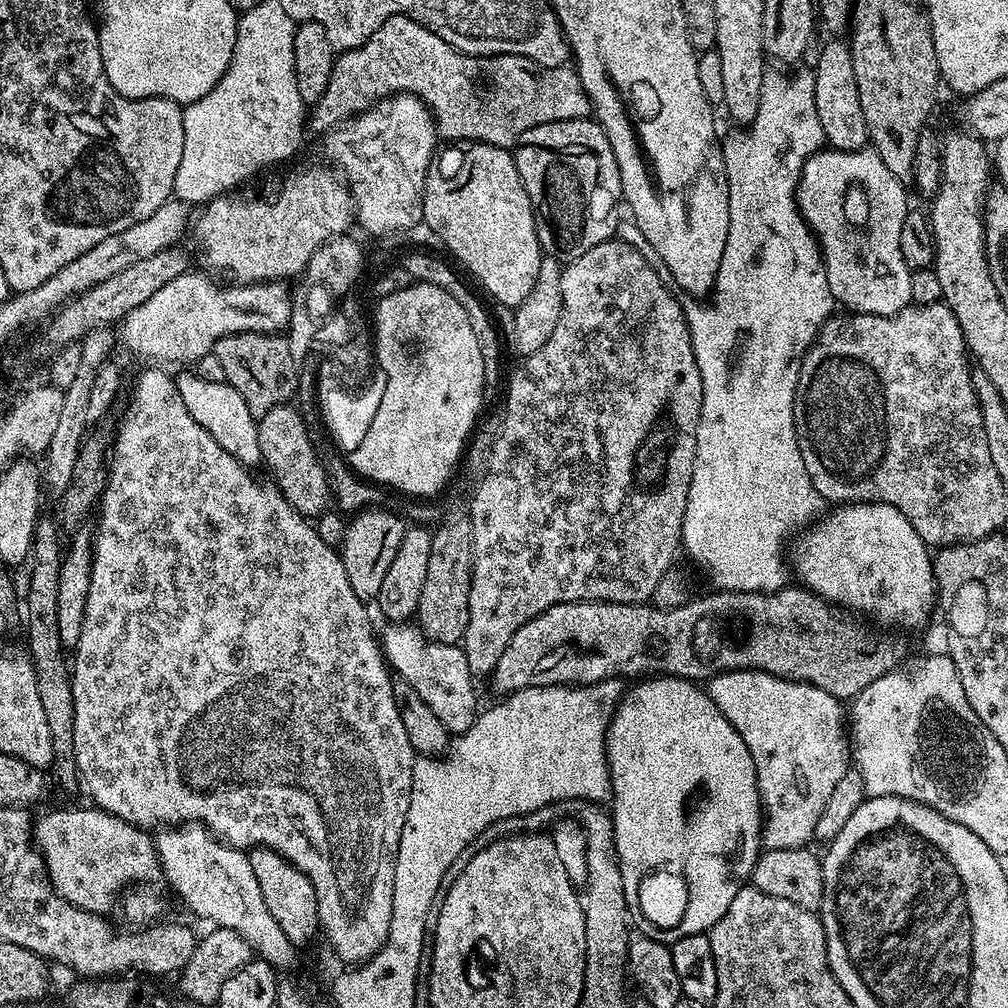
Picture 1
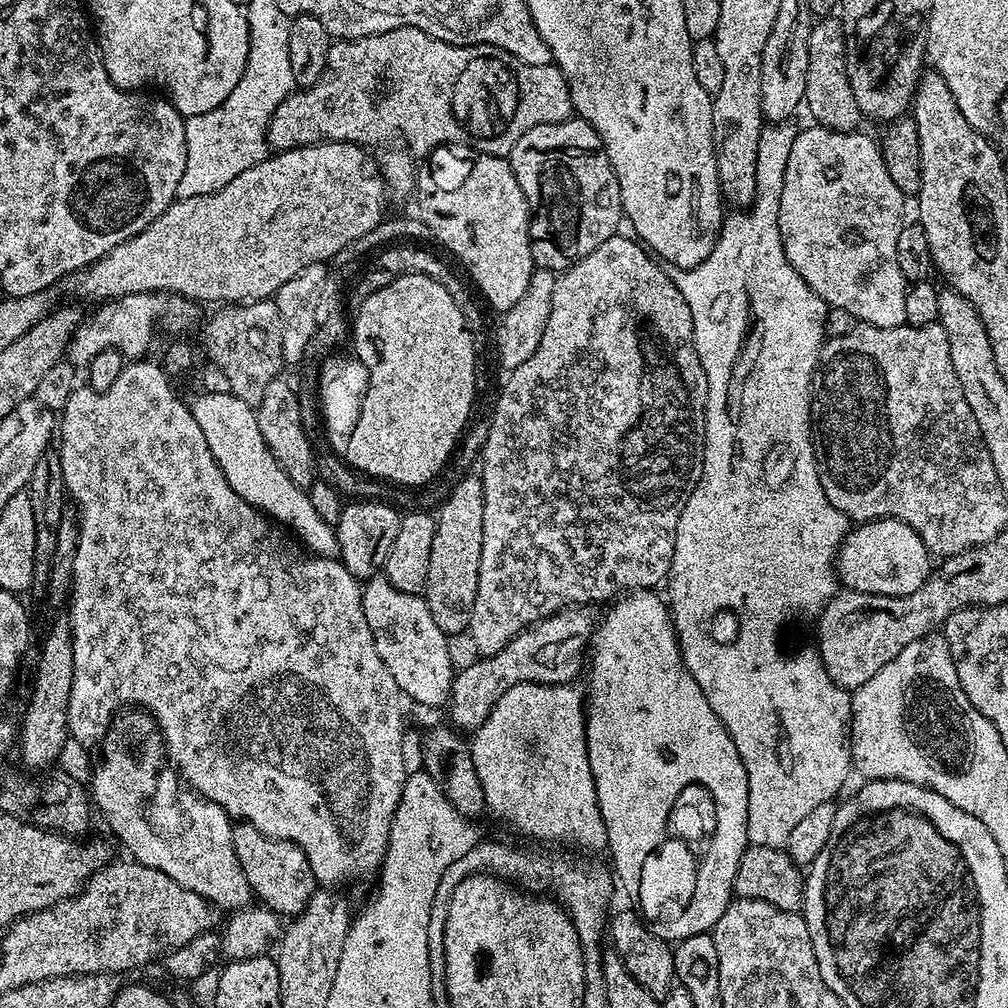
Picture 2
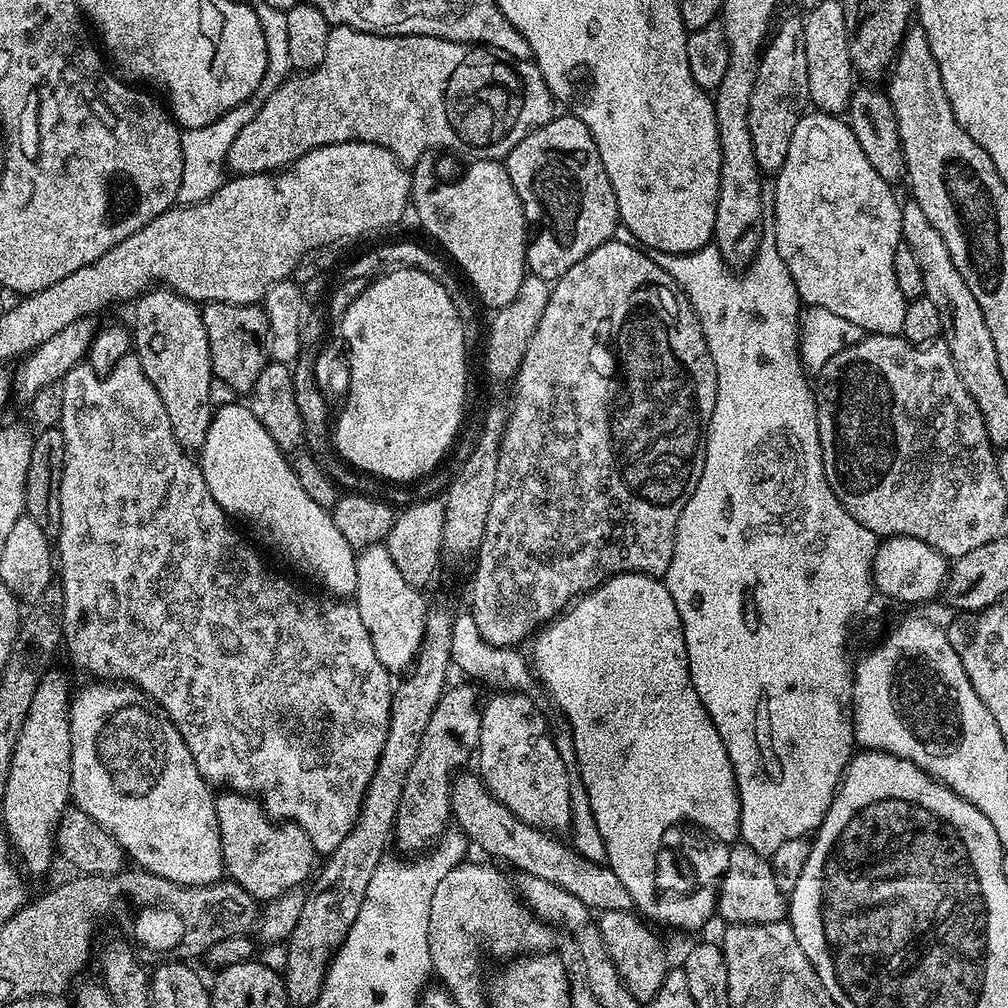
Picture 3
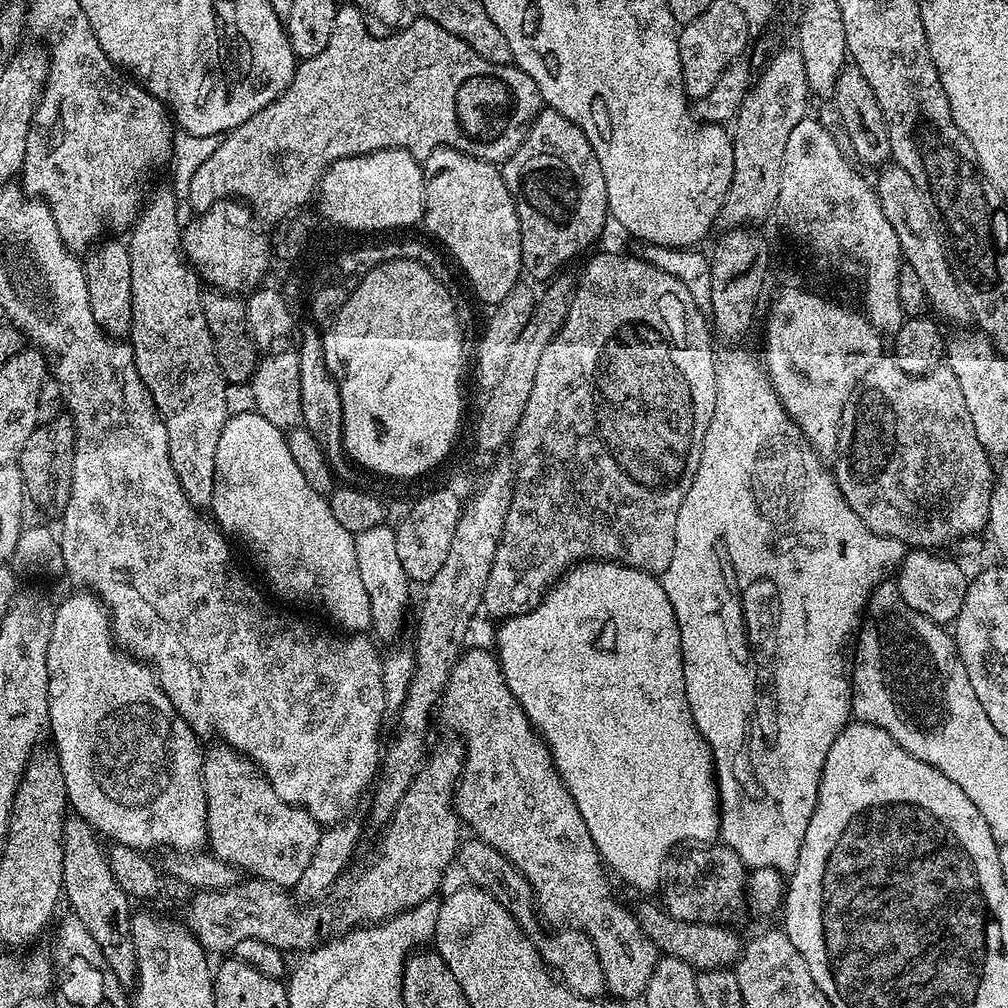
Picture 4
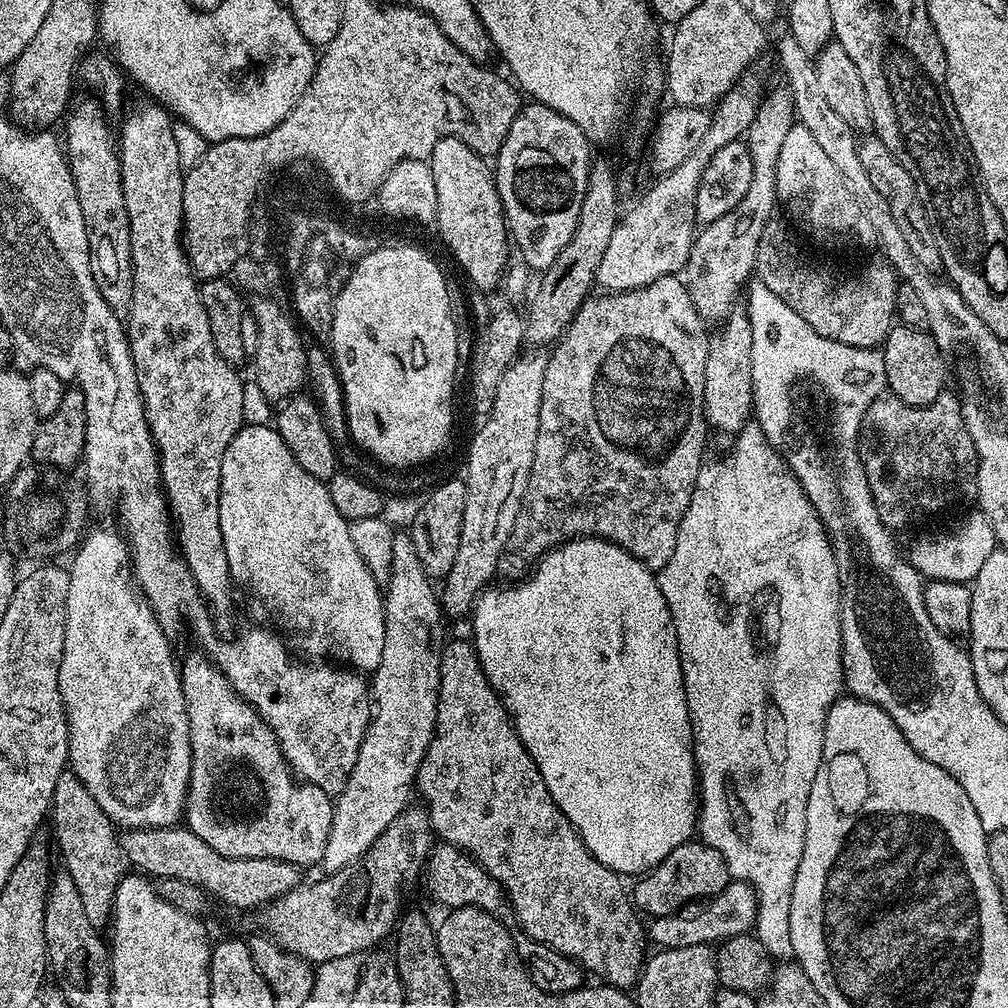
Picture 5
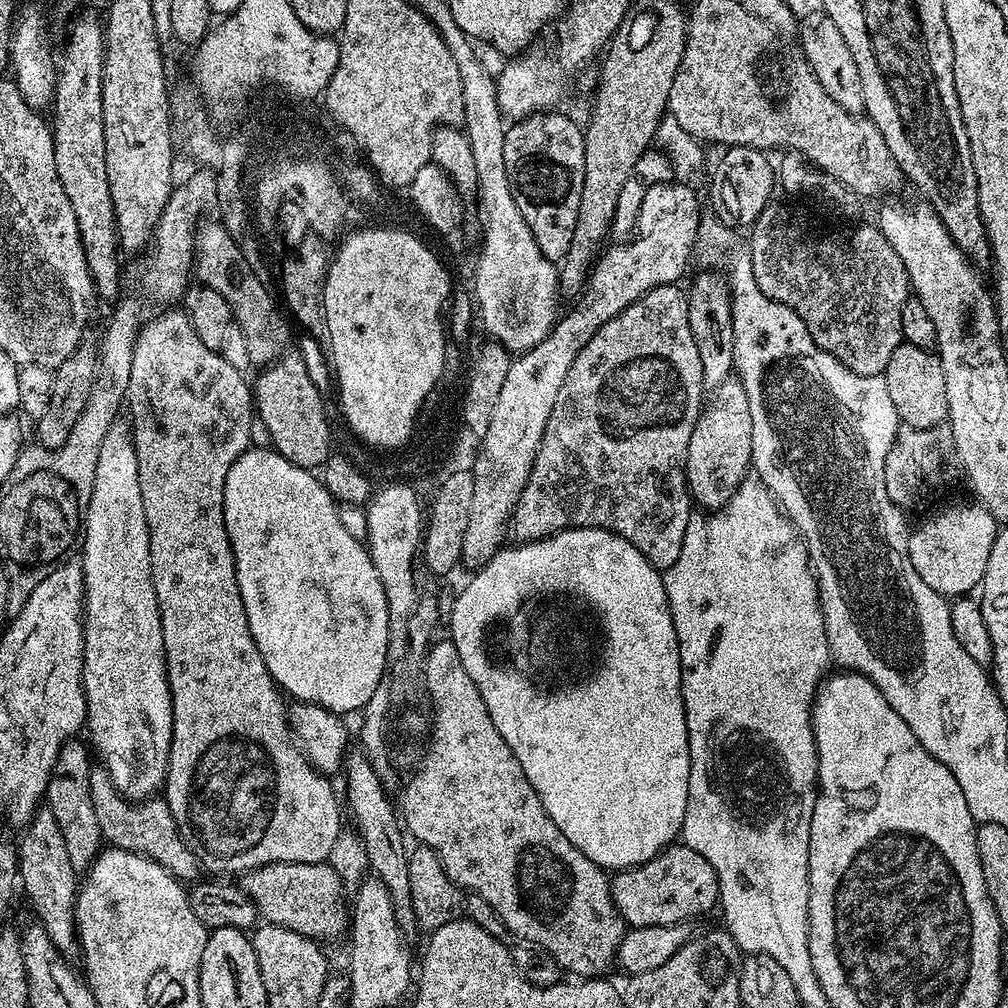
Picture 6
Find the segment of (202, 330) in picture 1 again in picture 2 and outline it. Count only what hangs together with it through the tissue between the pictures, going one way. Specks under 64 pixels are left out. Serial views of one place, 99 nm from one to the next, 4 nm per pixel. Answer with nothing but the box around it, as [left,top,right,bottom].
[66,292,194,366]

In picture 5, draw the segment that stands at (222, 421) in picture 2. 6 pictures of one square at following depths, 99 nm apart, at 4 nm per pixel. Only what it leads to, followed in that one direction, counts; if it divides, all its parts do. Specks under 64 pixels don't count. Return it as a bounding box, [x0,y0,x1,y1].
[218,423,386,674]

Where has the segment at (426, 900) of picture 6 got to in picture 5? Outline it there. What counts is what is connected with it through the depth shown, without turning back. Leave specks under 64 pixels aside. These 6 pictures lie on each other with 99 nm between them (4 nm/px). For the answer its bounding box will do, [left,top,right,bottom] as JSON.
[422,842,586,992]

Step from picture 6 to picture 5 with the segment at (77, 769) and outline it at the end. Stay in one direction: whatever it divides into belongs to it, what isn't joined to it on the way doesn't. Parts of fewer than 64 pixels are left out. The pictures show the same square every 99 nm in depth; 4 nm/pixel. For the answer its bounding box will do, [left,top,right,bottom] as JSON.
[50,770,126,930]

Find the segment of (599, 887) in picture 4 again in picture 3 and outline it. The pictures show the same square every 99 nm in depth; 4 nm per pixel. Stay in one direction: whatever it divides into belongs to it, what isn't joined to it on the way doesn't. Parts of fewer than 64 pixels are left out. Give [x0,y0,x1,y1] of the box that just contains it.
[478,690,670,1005]

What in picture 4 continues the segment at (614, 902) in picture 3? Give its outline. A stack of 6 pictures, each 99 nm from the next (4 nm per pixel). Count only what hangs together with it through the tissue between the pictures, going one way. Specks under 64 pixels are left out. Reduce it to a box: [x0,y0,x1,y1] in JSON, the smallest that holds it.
[634,898,742,970]

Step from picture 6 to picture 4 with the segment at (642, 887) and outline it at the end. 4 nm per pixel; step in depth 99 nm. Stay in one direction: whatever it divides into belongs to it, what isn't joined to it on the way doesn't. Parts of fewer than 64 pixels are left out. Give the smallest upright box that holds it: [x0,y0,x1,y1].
[662,842,746,922]

